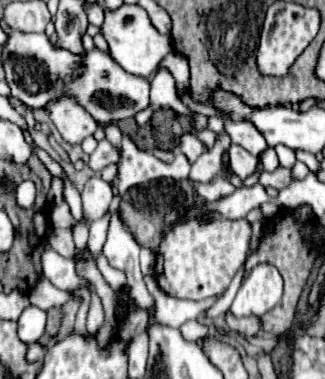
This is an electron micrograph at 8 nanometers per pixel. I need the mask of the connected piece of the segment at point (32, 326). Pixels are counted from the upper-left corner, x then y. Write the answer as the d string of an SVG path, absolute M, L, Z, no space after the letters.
M28 306L18 320L20 340L26 344L36 342L44 334L44 328L46 328L46 312L38 310L36 306Z

